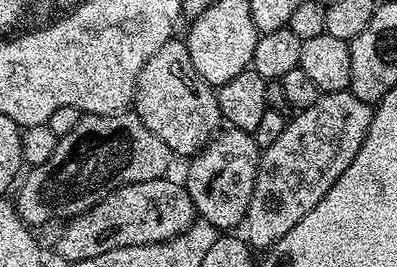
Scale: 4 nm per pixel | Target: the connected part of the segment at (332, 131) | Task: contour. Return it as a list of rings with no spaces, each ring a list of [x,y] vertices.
[[[349,90],[342,92],[321,94],[320,98],[315,101],[310,107],[299,110],[292,118],[285,124],[281,135],[278,135],[278,139],[274,141],[267,149],[261,152],[261,159],[259,163],[258,179],[255,180],[254,195],[251,196],[250,207],[247,208],[247,215],[245,217],[244,235],[251,247],[255,250],[260,249],[267,250],[276,244],[278,239],[286,235],[286,232],[298,223],[298,220],[304,219],[306,215],[310,213],[322,201],[322,197],[326,195],[326,192],[330,191],[330,187],[337,182],[337,179],[341,177],[342,173],[346,171],[350,163],[353,162],[355,155],[361,149],[362,143],[365,141],[366,131],[369,130],[369,125],[372,122],[373,108],[367,101],[358,99]]]

